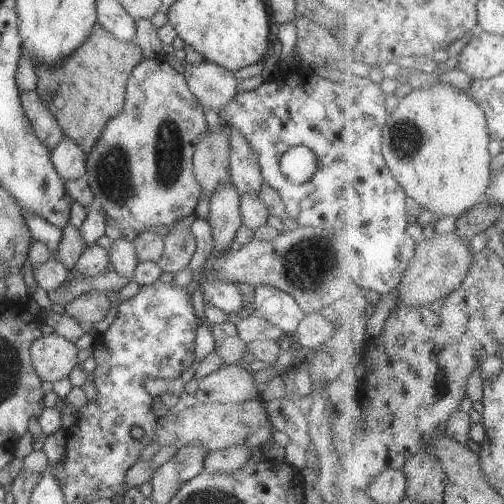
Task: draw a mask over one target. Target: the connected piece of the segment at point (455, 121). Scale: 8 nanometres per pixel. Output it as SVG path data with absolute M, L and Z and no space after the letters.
M438 80L430 87L413 88L408 95L399 99L382 133L382 150L387 165L408 198L437 217L459 218L486 196L492 178L493 157L489 152L492 139L489 116L483 106L467 91Z

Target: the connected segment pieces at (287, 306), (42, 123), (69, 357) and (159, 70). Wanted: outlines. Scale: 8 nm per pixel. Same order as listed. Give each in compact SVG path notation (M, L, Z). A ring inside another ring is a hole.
M271 286L254 288L254 316L262 317L266 322L280 329L288 341L288 335L296 331L304 313L290 296Z
M19 88L18 96L25 117L33 128L33 133L49 151L53 151L64 135L49 110L44 106L44 100L41 100L35 91L23 91Z
M56 333L37 338L30 345L32 366L41 381L53 383L68 378L78 364L73 343Z
M143 58L142 62L137 64L134 70L129 74L125 93L122 112L106 123L105 129L99 141L95 144L93 151L86 156L87 174L85 180L89 184L91 193L94 195L96 206L101 208L110 223L113 223L117 229L121 228L121 230L123 230L124 228L125 230L134 230L137 233L141 233L148 230L148 228L155 228L155 226L169 226L173 224L173 222L185 218L194 212L200 196L200 187L195 181L192 172L192 157L194 156L195 146L206 134L208 125L205 121L202 107L195 99L195 96L189 91L182 74L176 72L168 62L163 62L163 60Z

